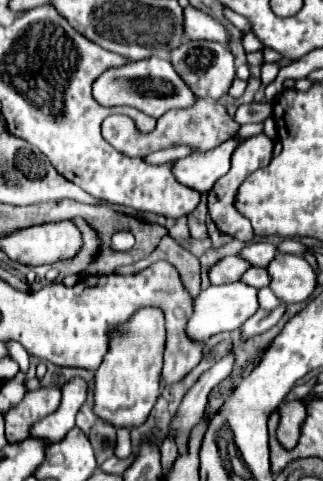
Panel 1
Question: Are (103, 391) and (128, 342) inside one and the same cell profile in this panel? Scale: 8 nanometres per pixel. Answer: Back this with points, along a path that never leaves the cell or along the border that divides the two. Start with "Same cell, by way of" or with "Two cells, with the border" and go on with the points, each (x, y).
Same cell, by way of (109, 367)

